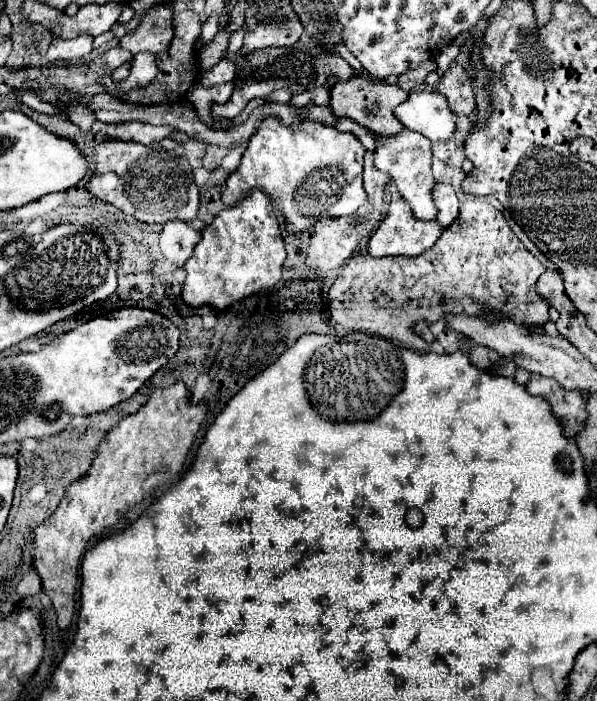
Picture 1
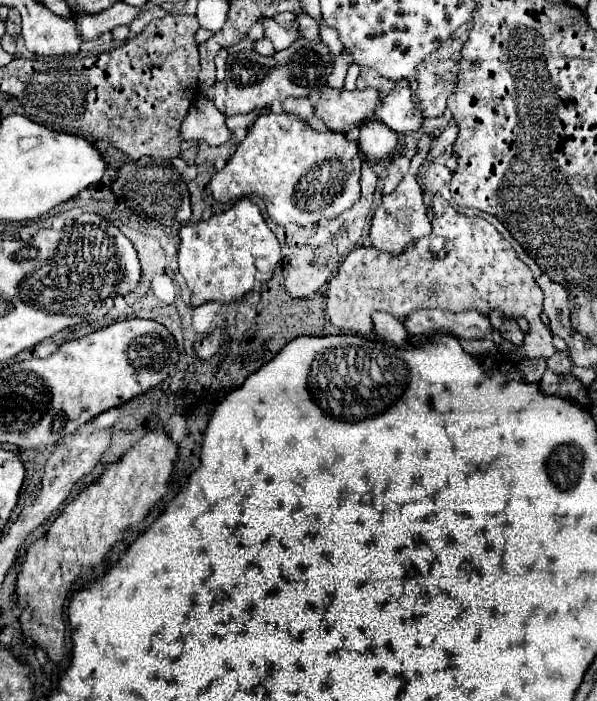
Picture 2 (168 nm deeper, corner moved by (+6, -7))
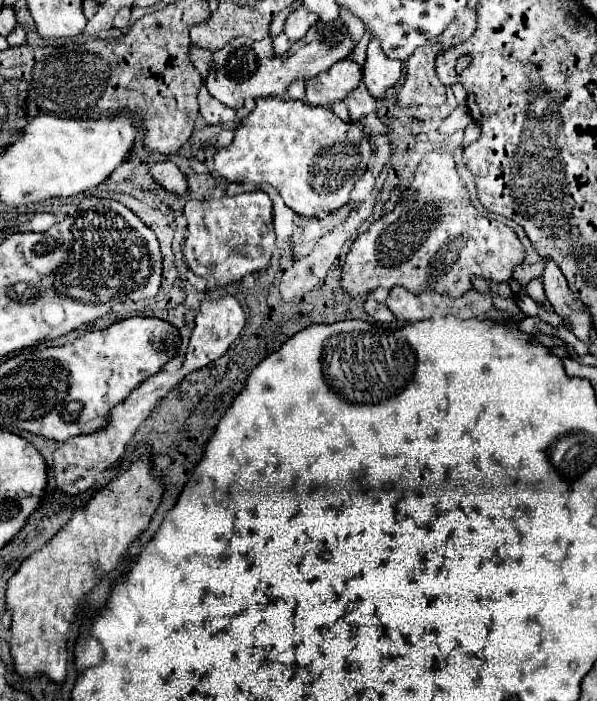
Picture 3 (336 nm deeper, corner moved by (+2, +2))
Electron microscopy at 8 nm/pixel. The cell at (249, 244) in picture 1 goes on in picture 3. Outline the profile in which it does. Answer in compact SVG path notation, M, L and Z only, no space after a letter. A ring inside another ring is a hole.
M244 192L238 196L224 196L220 200L188 200L184 216L188 218L184 256L192 272L208 282L208 290L238 282L246 274L260 272L268 266L276 234L272 226L272 200L266 192ZM232 240L248 240L248 252L234 248Z

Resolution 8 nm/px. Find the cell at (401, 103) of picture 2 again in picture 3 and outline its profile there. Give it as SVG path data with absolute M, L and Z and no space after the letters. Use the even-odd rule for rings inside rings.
M372 38L366 48L366 62L362 66L362 82L374 98L382 98L390 86L394 86L402 76L402 62L390 60L380 40Z

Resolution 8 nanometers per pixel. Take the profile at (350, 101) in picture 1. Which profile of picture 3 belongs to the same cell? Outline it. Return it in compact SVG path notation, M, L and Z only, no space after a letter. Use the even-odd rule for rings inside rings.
M340 60L306 82L306 102L312 106L330 106L336 100L344 100L360 80L360 66L352 60Z

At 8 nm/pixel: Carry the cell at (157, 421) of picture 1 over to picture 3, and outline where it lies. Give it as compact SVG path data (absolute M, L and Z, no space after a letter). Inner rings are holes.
M150 460L132 464L128 472L114 478L104 490L96 492L80 506L72 520L44 544L44 548L20 564L6 588L6 610L12 616L10 654L14 672L20 678L30 680L34 676L48 676L56 684L64 682L68 662L66 642L82 598L102 576L120 566L130 542L148 528L162 492L162 482L154 478Z

